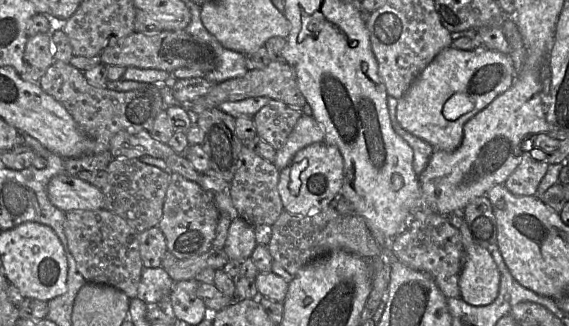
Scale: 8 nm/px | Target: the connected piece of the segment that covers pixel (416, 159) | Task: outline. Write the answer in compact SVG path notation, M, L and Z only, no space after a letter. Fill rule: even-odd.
M388 95L387 104L391 125L394 131L396 131L396 133L404 141L406 141L413 150L413 168L416 174L419 176L427 167L431 155L435 149L426 141L411 134L400 126L396 116L398 99Z

